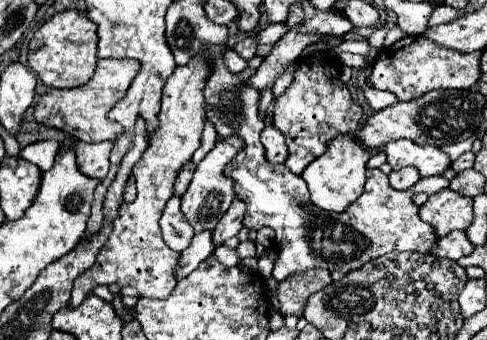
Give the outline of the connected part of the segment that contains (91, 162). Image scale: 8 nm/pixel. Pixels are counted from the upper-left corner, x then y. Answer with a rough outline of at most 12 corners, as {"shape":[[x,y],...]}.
{"shape":[[77,142],[83,174],[103,180],[113,142]]}

